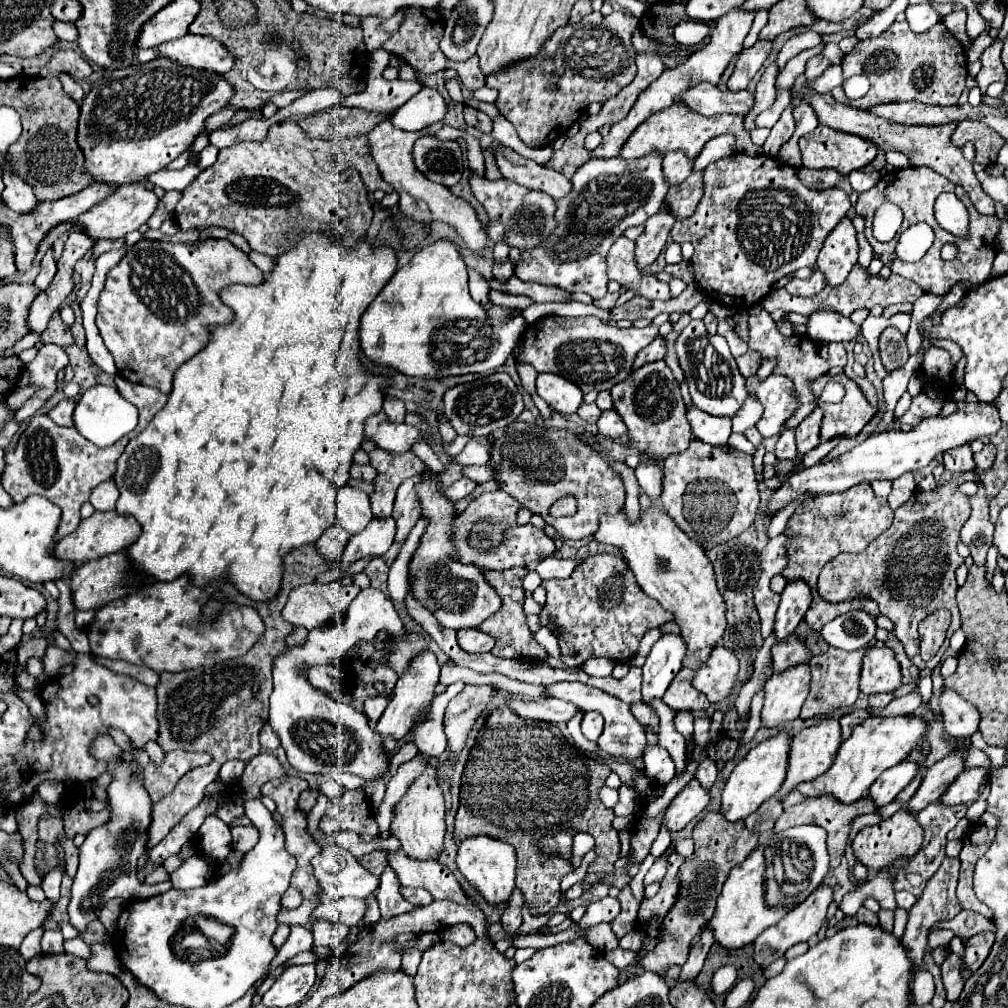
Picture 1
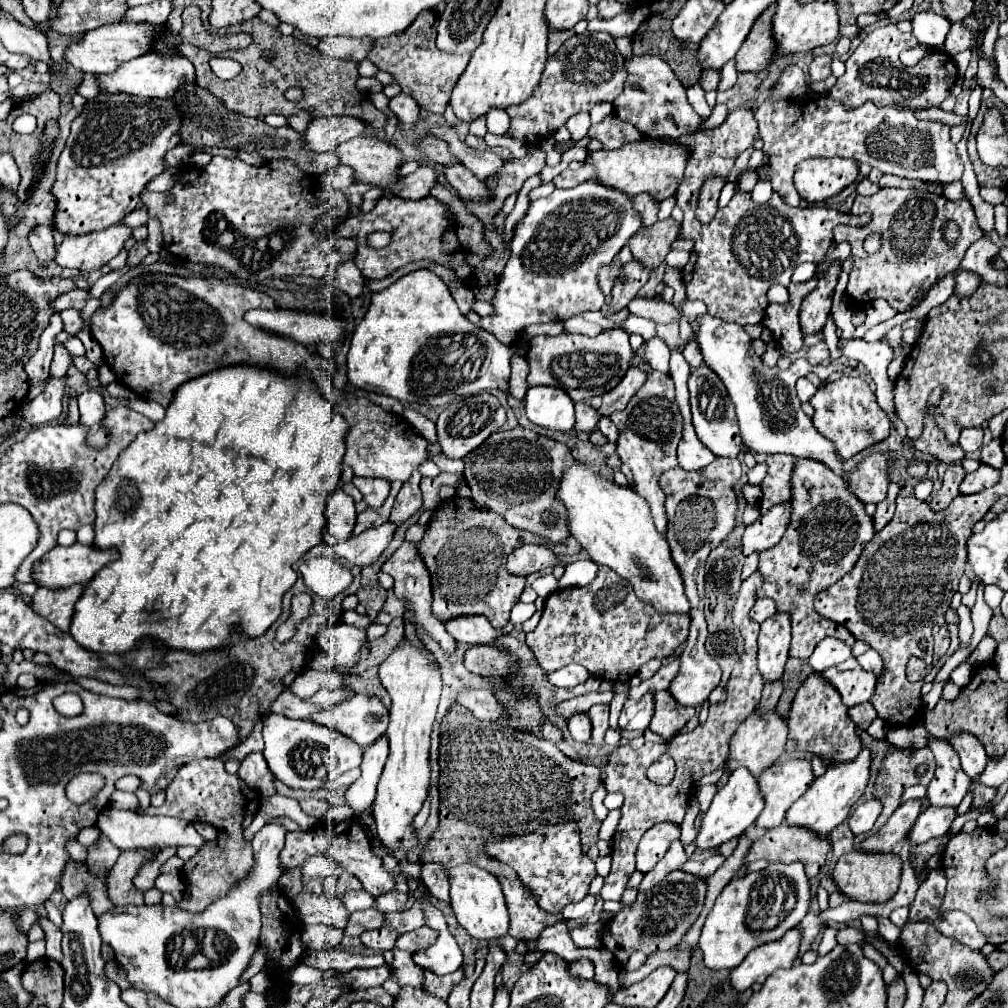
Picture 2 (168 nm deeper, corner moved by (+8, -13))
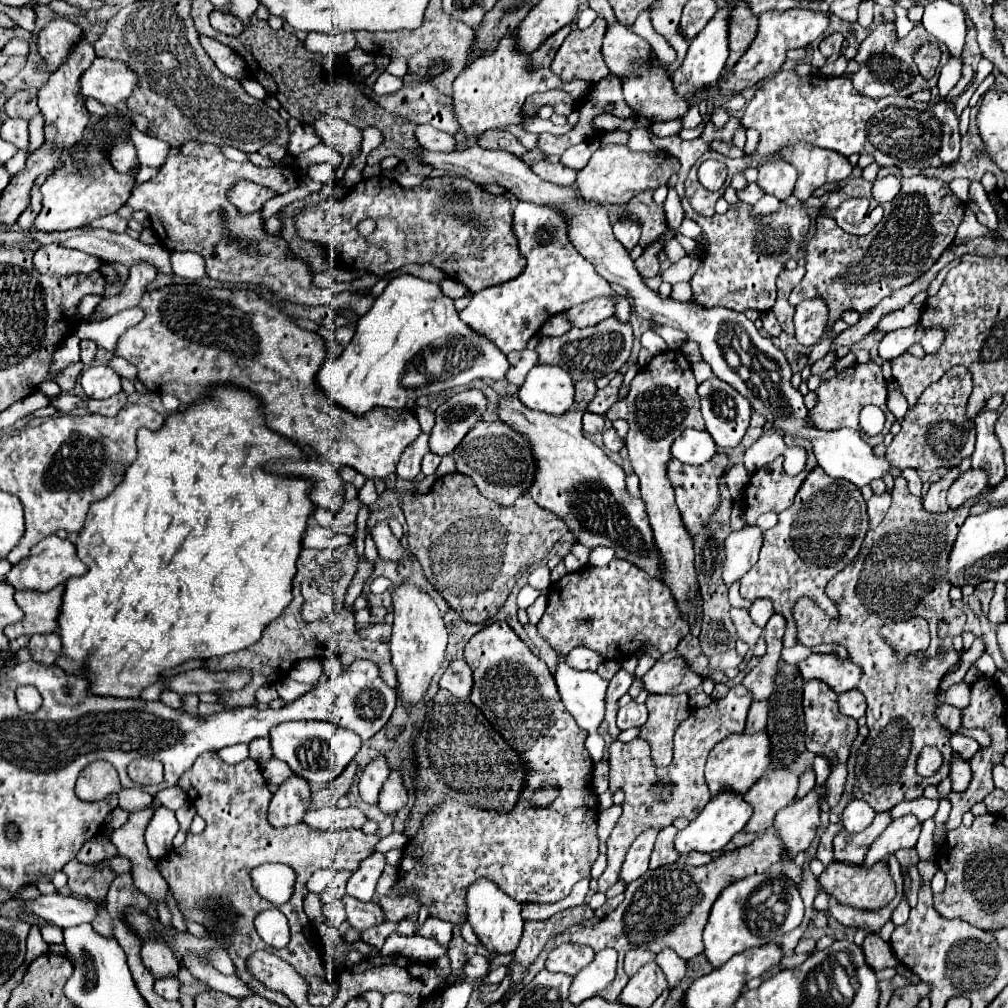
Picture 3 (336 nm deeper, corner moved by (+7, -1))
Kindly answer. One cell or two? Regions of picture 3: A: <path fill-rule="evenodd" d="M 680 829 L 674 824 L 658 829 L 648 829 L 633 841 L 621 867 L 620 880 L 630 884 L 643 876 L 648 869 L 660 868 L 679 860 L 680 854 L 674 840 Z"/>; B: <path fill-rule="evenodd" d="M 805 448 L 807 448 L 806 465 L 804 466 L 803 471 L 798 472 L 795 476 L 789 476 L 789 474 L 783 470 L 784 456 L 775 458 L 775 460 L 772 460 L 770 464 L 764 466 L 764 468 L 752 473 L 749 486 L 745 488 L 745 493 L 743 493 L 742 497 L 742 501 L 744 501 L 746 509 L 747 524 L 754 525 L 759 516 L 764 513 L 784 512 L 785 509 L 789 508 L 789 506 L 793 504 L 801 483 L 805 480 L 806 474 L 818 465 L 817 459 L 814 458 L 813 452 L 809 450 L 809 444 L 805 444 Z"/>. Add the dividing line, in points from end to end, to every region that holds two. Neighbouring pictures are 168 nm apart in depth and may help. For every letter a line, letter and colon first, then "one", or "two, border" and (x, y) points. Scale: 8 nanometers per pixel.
A: two, border (659, 831), (649, 856), (649, 868)
B: one

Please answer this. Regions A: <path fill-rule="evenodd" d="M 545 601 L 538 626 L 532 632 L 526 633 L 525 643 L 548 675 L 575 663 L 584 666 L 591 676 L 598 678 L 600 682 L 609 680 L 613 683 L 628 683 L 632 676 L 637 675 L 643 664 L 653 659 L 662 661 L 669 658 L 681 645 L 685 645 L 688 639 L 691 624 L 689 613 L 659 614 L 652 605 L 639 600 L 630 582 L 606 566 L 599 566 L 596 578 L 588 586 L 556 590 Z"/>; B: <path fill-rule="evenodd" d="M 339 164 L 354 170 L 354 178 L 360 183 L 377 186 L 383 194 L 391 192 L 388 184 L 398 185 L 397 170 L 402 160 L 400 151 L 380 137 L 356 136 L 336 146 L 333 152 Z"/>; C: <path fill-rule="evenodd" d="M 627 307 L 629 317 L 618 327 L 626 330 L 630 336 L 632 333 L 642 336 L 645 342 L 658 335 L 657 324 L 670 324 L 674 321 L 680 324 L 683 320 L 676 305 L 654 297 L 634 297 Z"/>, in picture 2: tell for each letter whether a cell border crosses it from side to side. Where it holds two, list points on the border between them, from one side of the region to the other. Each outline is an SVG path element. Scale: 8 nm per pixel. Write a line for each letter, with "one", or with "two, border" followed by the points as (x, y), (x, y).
A: one
B: one
C: two, border (630, 314), (650, 319), (656, 325)

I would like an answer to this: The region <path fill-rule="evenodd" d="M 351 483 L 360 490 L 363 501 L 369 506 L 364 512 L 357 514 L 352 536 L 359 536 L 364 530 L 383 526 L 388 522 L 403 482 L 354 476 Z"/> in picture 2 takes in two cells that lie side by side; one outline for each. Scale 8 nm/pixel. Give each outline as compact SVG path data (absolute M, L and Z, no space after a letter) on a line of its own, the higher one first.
M354 476L352 482L363 496L363 501L371 508L380 508L389 495L391 482L381 478L362 478Z
M394 481L391 483L392 486L390 488L389 495L387 496L388 498L386 498L386 501L382 504L382 506L380 506L380 508L374 509L369 507L366 508L364 512L357 514L356 524L354 526L352 536L359 536L359 534L364 533L364 530L369 530L377 526L383 526L385 522L389 521L391 510L403 482Z

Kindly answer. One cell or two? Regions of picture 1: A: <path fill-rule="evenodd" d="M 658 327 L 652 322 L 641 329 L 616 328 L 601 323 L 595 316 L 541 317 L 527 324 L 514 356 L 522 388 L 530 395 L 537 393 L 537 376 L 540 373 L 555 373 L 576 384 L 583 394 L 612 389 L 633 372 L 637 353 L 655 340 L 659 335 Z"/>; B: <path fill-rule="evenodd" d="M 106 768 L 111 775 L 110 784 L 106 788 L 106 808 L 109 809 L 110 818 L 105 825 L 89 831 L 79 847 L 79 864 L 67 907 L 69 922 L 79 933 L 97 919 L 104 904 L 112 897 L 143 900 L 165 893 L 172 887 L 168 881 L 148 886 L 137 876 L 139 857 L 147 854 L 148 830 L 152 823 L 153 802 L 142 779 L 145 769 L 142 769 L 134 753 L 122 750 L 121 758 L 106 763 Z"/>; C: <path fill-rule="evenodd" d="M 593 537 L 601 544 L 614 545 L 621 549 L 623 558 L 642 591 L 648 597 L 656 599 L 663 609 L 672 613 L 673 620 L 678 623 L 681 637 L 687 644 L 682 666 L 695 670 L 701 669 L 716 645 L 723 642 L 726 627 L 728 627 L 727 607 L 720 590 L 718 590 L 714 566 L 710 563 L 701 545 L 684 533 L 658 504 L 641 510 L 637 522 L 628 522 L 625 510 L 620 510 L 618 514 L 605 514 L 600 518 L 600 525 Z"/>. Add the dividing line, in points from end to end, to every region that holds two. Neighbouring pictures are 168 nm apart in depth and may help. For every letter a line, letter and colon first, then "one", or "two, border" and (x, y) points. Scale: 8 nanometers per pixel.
A: two, border (516, 362), (527, 363), (539, 373)
B: one
C: one

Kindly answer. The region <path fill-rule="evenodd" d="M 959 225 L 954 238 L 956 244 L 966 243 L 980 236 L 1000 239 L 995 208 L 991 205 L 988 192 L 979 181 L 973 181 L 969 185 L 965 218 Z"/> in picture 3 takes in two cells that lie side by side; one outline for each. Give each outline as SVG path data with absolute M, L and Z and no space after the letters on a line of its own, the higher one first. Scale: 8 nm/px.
M973 181L970 183L966 206L975 213L978 222L993 231L996 239L1000 239L997 214L991 205L988 192L985 191L981 182Z
M966 206L965 218L963 222L957 227L954 243L966 243L968 240L974 240L976 237L986 236L986 238L994 238L994 232L983 226L979 220L977 220L975 213Z

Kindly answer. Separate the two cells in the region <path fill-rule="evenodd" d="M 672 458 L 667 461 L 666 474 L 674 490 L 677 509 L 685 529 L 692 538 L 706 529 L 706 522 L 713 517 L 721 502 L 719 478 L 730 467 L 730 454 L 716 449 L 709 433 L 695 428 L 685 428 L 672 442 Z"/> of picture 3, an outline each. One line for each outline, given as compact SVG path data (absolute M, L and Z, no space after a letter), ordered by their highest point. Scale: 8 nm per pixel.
M685 428L671 446L672 456L689 465L705 464L716 451L715 441L705 429Z
M717 450L708 462L701 465L683 464L683 462L677 461L675 457L667 461L666 474L674 490L676 506L679 509L683 525L692 538L706 529L706 522L713 517L713 513L719 508L721 502L719 478L730 467L729 457L730 454L726 451Z

